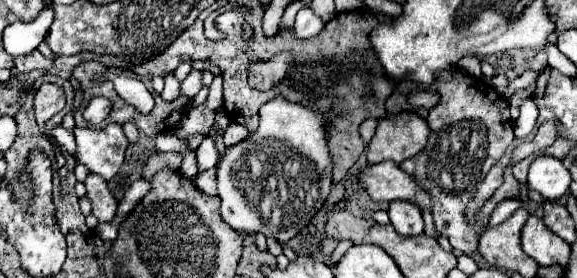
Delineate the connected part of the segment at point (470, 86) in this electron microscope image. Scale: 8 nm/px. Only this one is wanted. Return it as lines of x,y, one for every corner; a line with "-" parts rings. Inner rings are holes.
460,68
440,72
430,90
436,90
440,94
440,102
428,110
414,108
414,112
418,112
430,124
432,136
426,148
420,154
404,160
400,168
412,174
432,194
436,230
440,234
450,236
450,244
454,246
454,250
472,254
478,248
478,238
496,204
520,196
520,182
513,176
512,165
507,166
502,186
480,208
476,222
466,220
464,212
468,204
474,200
478,184
484,180
490,168
502,158
508,144
512,142
514,130
508,114
508,104
490,84
466,74

